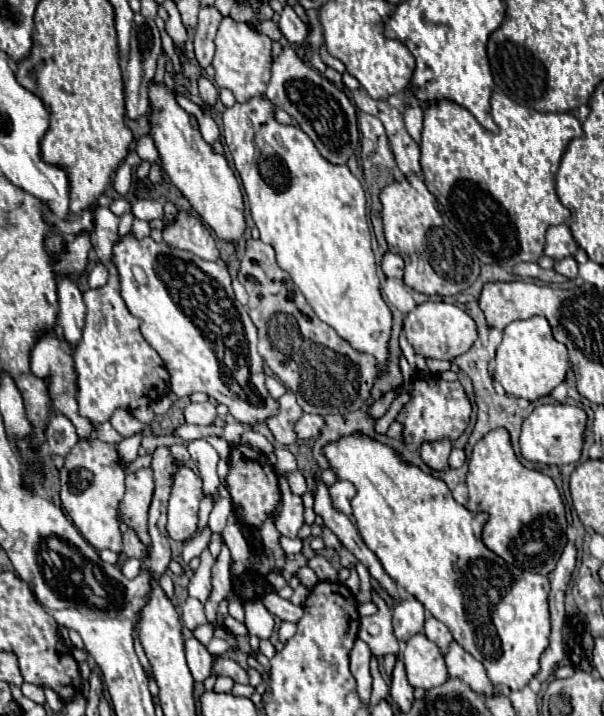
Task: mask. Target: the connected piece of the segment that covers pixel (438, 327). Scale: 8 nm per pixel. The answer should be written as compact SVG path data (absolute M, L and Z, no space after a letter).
M431 300L415 306L415 310L405 316L403 330L405 330L409 344L415 348L417 354L421 354L425 358L439 358L439 360L457 358L459 354L467 352L477 338L475 322L465 310L461 310L455 304L431 302Z

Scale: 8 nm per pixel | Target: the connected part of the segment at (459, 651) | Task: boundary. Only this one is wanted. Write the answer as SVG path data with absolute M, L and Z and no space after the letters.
M455 640L449 644L445 654L445 664L449 670L449 676L461 678L465 684L469 684L479 694L491 694L491 690L497 690L491 680L487 678L483 664L475 660L463 646L459 646Z

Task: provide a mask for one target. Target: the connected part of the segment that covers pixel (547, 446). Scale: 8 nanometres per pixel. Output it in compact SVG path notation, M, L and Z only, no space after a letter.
M541 404L537 406L529 418L523 422L521 430L521 454L529 462L541 462L541 464L573 464L581 456L583 446L583 430L585 430L587 414L571 404Z

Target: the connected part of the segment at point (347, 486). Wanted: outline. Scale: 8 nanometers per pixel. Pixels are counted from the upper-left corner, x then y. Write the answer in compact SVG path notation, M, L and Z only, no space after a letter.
M337 480L335 484L329 486L329 494L335 502L335 508L339 508L347 516L351 516L351 500L357 494L355 486L351 486L351 482L347 482L347 480Z

